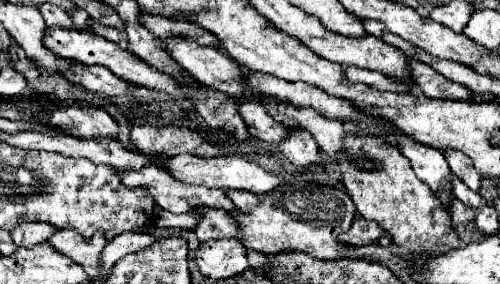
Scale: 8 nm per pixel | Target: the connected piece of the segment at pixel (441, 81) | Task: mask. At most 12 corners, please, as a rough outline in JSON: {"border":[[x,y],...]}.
{"border":[[417,59],[411,79],[425,97],[471,101],[467,87]]}

